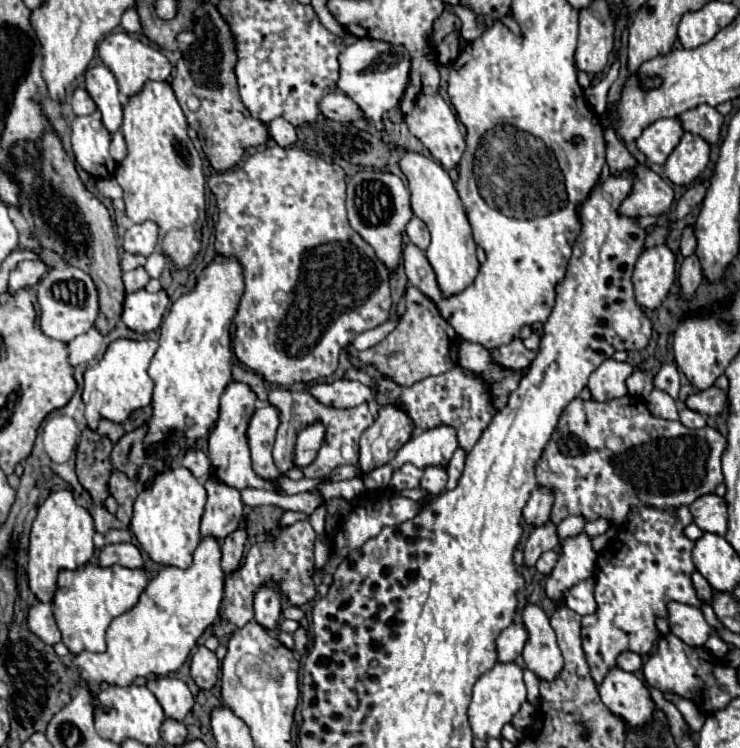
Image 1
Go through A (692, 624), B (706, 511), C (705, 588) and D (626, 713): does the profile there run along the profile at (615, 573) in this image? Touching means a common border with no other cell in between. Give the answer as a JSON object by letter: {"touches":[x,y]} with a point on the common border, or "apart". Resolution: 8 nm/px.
{"A":{"touches":[681,602]},"B":{"touches":[690,514]},"C":{"touches":[693,587]},"D":{"touches":[606,673]}}

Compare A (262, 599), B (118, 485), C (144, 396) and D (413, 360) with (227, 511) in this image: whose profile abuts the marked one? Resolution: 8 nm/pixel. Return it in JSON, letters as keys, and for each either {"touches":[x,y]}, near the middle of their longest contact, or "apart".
{"A":"apart","B":"apart","C":"apart","D":"apart"}

